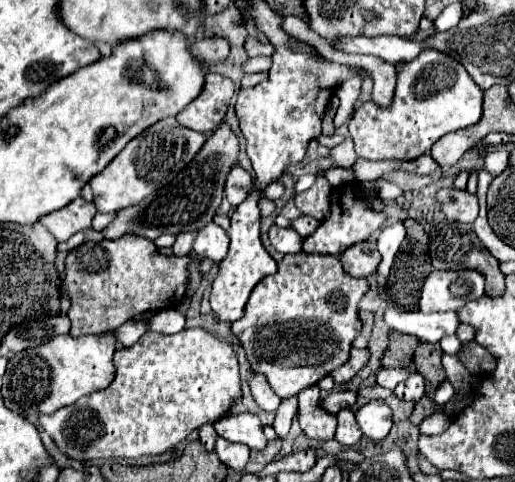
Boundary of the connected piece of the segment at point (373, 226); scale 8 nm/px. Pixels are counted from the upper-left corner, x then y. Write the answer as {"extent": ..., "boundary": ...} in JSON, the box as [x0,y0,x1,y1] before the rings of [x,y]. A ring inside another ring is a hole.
{"extent":[303,187,389,255],"boundary":[[[339,187],[333,191],[333,197],[331,197],[331,215],[317,227],[317,231],[313,235],[309,235],[303,241],[303,251],[321,253],[321,255],[339,255],[347,247],[351,247],[359,241],[367,241],[371,237],[371,233],[385,227],[387,223],[389,221],[383,213],[373,213],[369,207],[365,207],[365,203],[359,199],[355,187]]]}

